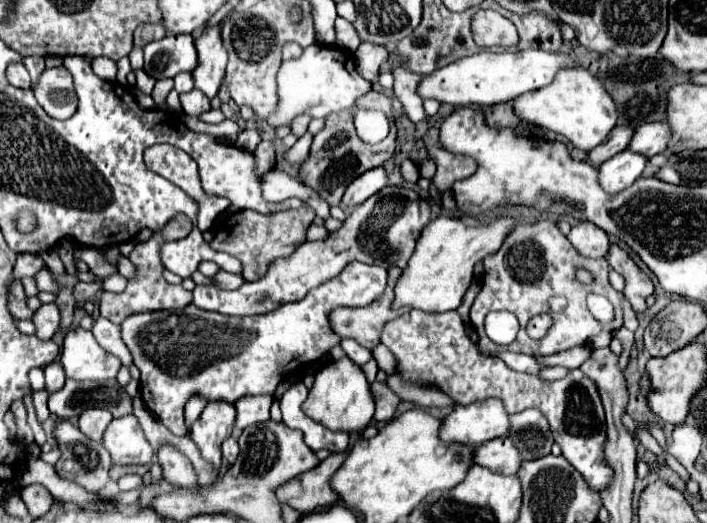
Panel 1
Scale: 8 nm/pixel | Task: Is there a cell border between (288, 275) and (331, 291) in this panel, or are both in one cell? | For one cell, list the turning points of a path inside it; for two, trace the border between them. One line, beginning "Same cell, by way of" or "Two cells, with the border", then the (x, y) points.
Two cells, with the border (300, 301), (306, 297), (310, 290), (324, 285), (324, 282), (332, 281), (332, 278), (336, 278), (338, 274), (341, 274)

